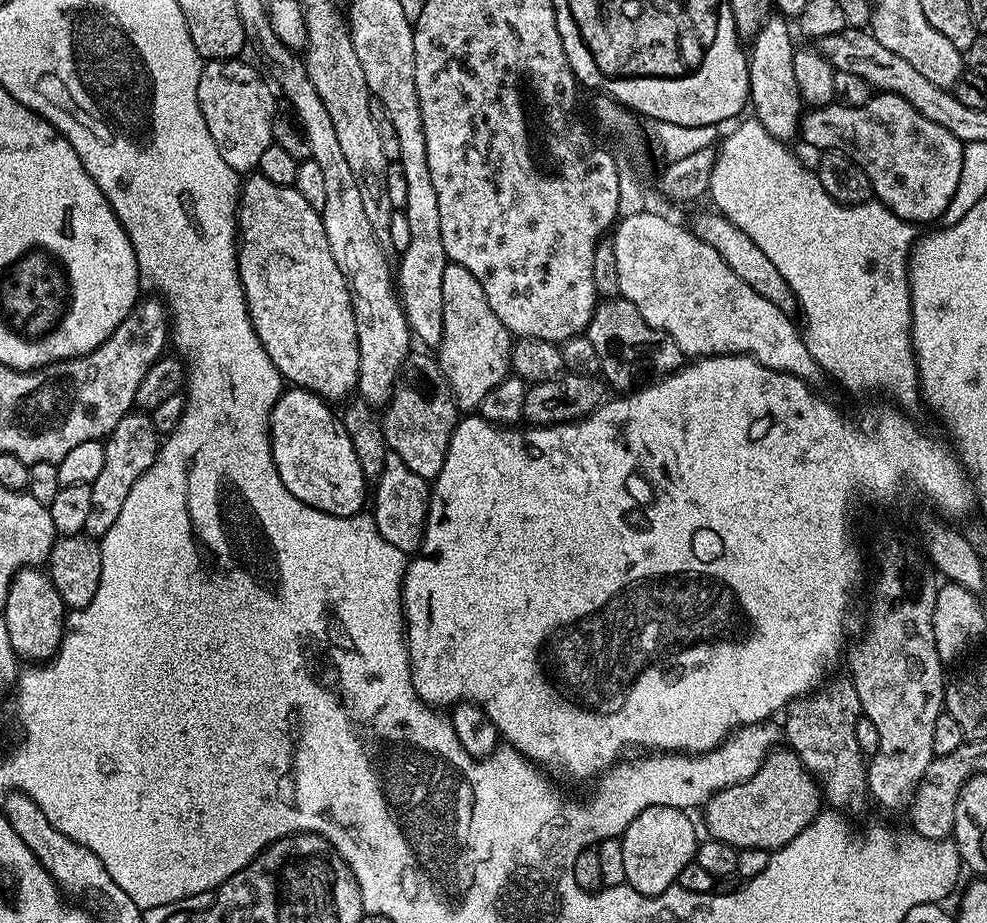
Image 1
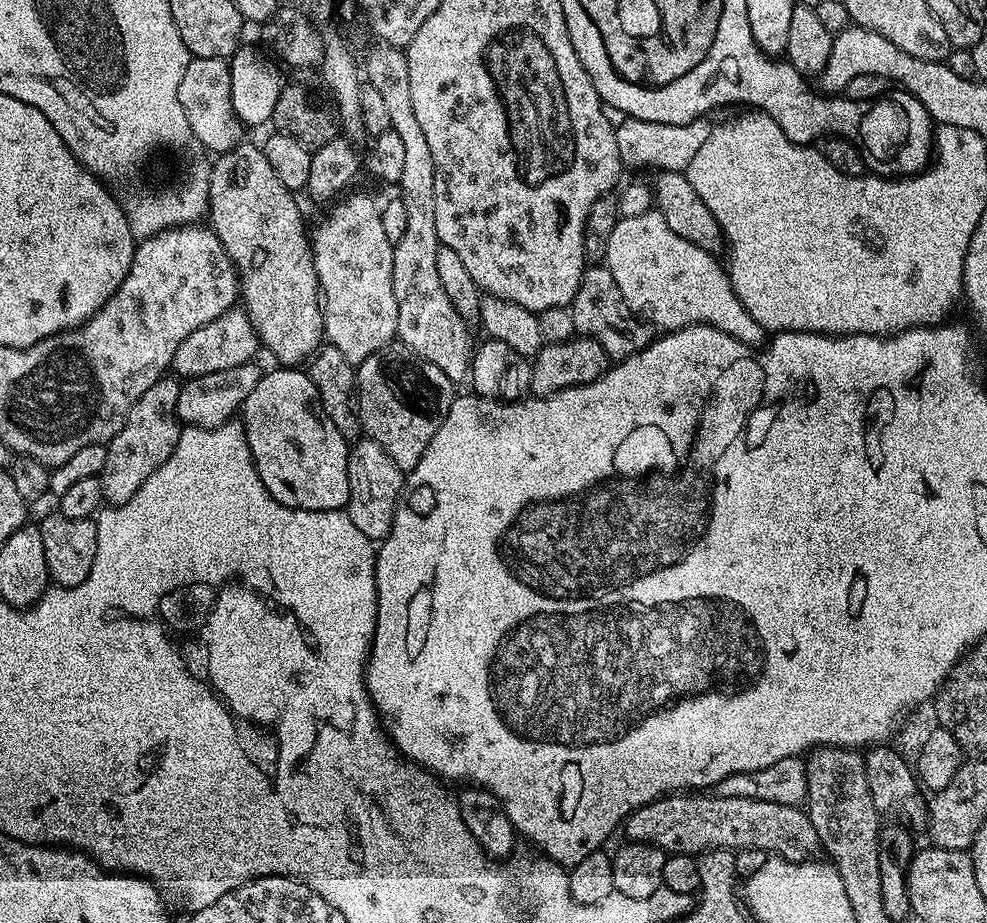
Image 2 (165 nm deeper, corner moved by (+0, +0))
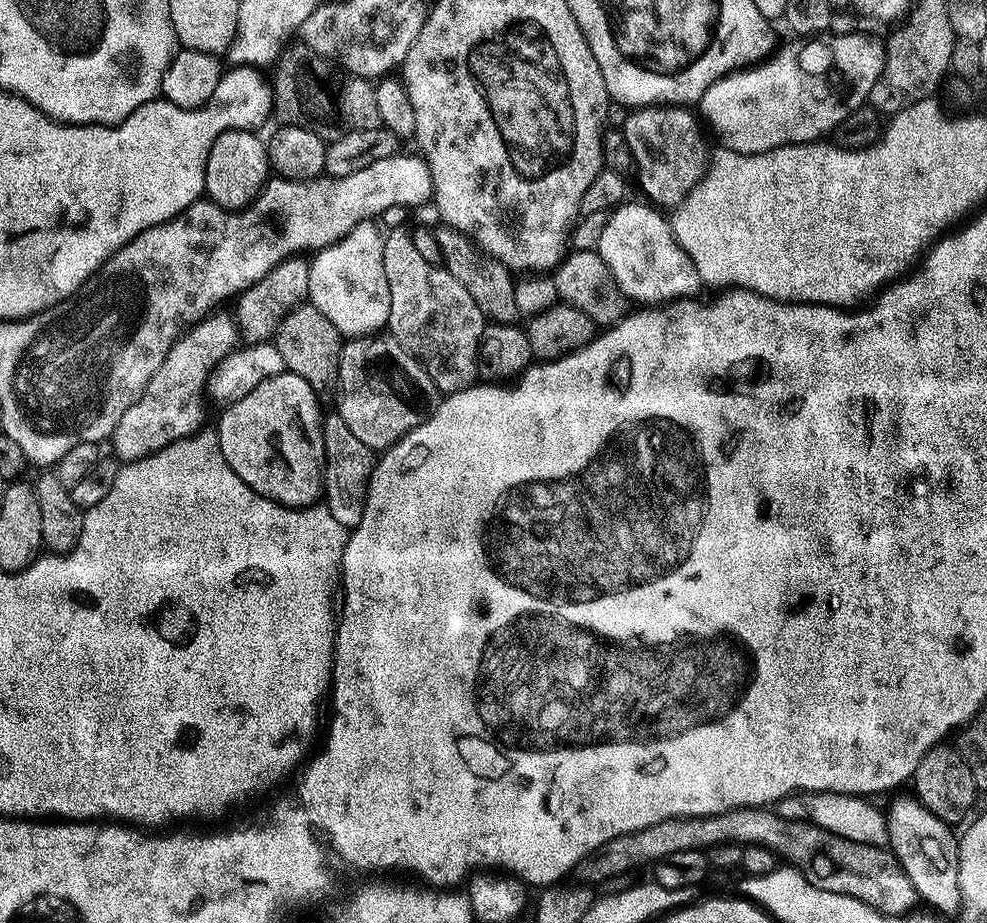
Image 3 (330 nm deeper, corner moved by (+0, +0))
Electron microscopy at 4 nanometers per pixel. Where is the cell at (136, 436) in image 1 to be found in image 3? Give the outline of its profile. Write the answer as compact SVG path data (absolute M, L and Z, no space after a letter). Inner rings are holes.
M224 310L205 316L179 336L174 346L170 346L162 366L158 366L154 378L146 382L146 390L142 390L138 402L122 414L122 422L118 422L112 432L110 445L116 451L113 452L115 459L121 462L145 460L150 454L201 431L208 375L222 362L222 358L234 351L237 344L236 321Z

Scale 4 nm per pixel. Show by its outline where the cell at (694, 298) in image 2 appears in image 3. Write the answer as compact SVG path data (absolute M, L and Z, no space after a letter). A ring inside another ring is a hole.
M625 202L611 213L598 247L601 258L610 266L610 274L624 295L629 301L637 300L637 305L659 306L695 297L702 285L694 262L674 238L669 217L651 203L643 203Z

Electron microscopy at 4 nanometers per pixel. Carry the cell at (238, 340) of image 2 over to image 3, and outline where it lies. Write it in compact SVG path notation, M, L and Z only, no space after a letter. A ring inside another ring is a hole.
M300 256L286 259L272 268L265 278L256 280L254 286L241 292L235 301L234 319L241 339L245 343L269 341L285 314L303 303L309 292L309 261Z

